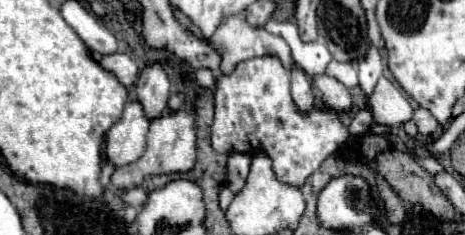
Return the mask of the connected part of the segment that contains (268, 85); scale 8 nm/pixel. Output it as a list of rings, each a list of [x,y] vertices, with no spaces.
[[[265,55],[241,61],[231,75],[221,75],[215,89],[215,121],[211,127],[211,143],[217,153],[269,153],[273,173],[285,185],[301,187],[305,179],[319,169],[325,157],[343,145],[349,137],[347,127],[333,111],[321,111],[317,105],[313,113],[301,115],[291,99],[289,71],[283,69],[277,57]]]

